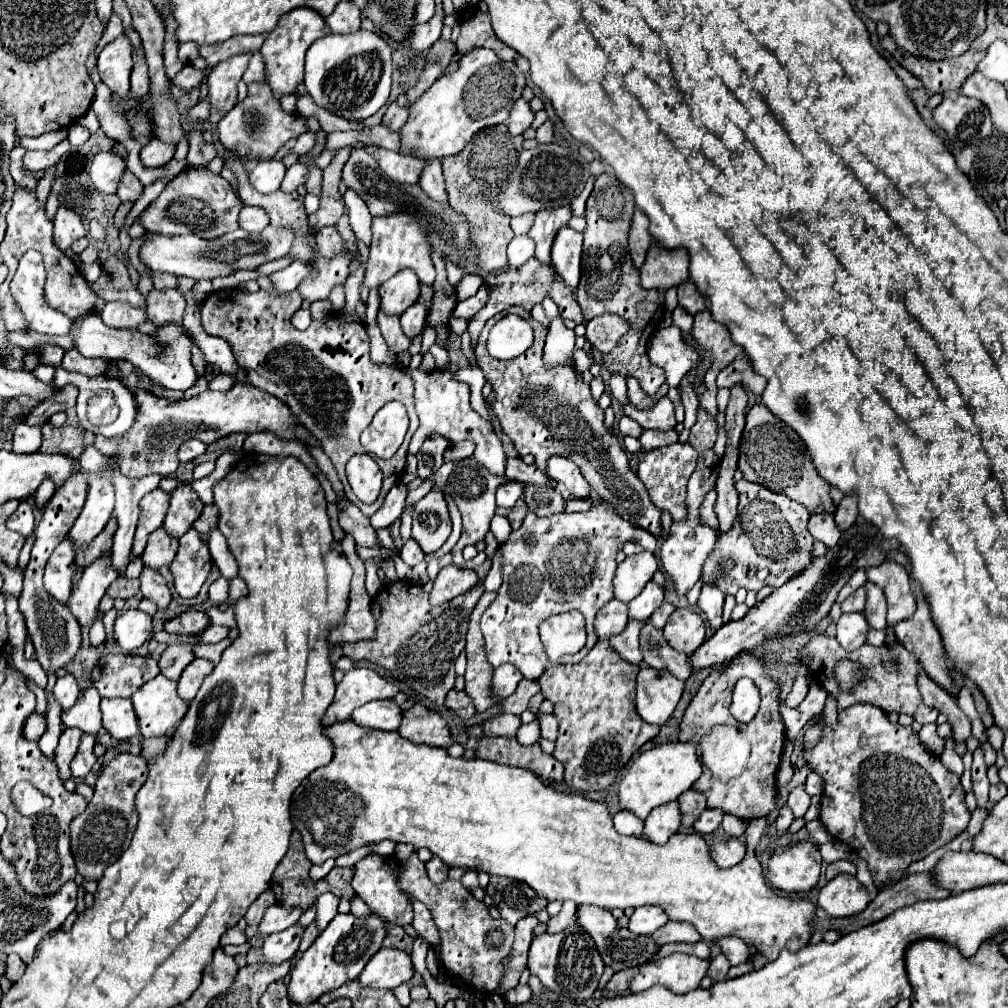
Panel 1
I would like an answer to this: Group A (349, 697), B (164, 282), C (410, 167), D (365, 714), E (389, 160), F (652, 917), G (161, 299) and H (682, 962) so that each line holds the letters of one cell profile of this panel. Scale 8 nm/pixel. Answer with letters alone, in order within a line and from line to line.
A
B
C E
D
F
G
H

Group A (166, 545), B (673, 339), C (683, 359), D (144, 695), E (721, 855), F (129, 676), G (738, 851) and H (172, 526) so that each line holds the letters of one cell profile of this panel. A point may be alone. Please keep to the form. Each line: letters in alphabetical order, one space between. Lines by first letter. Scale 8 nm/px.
A
B C
D
E G
F
H

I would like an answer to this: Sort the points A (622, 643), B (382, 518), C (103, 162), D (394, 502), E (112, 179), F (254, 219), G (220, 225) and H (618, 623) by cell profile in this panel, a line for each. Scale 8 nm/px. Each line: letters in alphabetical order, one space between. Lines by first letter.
A
B D
C E
F
G
H

